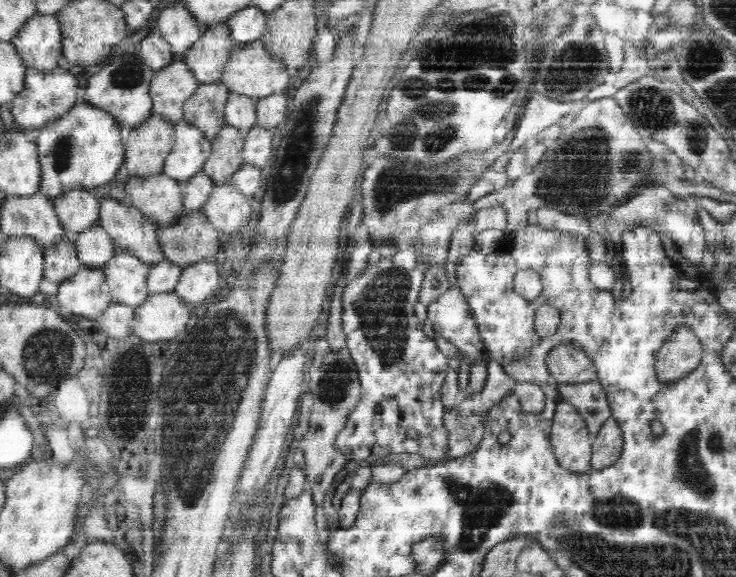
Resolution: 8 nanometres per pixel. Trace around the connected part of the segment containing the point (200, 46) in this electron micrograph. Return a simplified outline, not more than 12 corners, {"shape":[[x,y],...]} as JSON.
{"shape":[[226,22],[182,58],[199,84],[220,81],[236,44]]}

